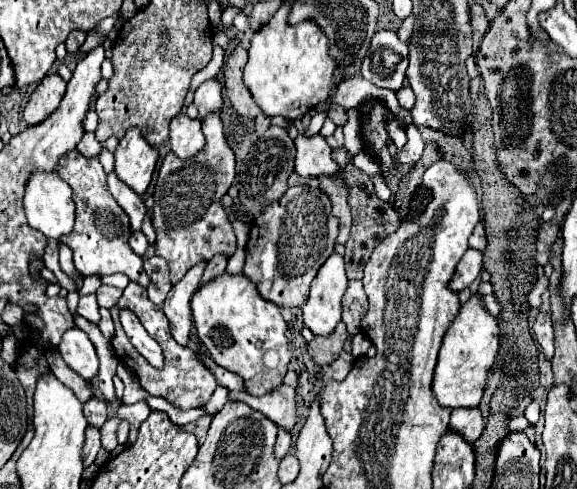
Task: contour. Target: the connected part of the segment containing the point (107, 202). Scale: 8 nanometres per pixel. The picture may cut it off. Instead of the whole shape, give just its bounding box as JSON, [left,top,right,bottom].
[57,150,149,286]

